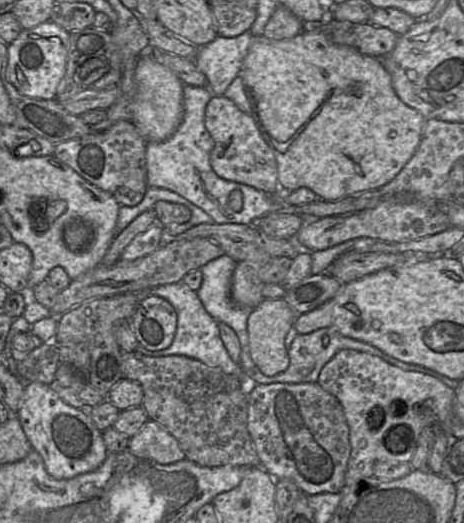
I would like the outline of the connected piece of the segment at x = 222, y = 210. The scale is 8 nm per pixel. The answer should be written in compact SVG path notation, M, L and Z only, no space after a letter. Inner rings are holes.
M185 85L184 92L183 92L184 119L183 119L182 124L180 125L178 130L166 141L148 142L147 143L146 162L147 162L147 169L148 169L148 188L149 187L159 187L159 188L164 188L164 189L167 189L167 190L170 190L170 191L173 191L173 192L179 194L180 196L189 200L194 205L198 206L202 210L204 210L212 218L213 222L216 224L227 224L227 223L228 224L250 224L254 220L262 217L263 215L266 215L271 212L277 212L277 210L279 210L283 206L293 206L293 205L282 204L281 200L275 200L274 196L271 196L271 194L268 194L264 191L257 190L251 186L233 182L233 181L228 181L223 178L220 178L215 173L215 171L213 170L213 168L210 164L210 155L211 155L211 152L215 146L215 142L205 126L205 112L206 112L207 105L210 102L210 100L212 99L212 97L213 97L213 94L207 86L199 87L199 86ZM234 190L236 190L237 201L234 201L234 203L230 203L230 202L228 202L228 199L229 199L231 192L233 192Z

